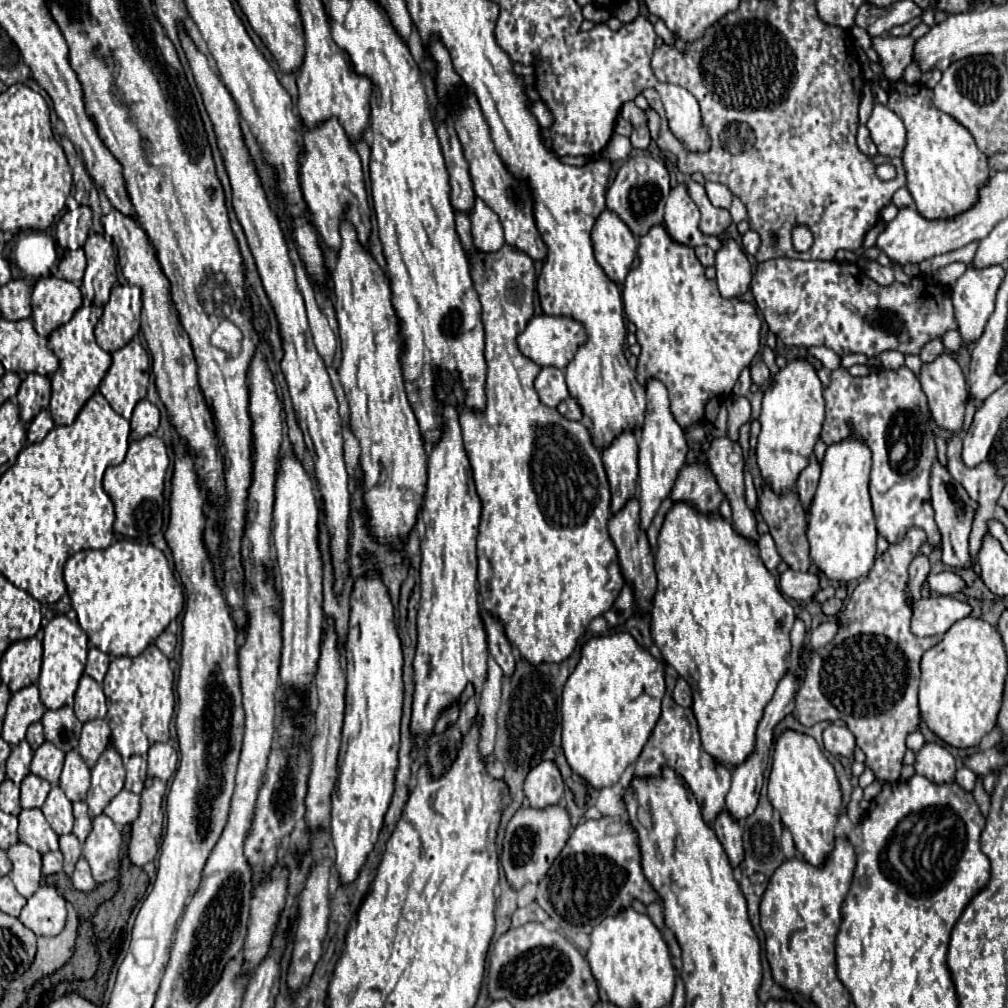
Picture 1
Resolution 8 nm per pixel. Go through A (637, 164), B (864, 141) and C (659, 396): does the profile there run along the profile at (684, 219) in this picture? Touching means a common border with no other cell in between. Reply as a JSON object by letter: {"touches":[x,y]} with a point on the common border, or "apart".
{"A":{"touches":[665,202]},"B":"apart","C":"apart"}

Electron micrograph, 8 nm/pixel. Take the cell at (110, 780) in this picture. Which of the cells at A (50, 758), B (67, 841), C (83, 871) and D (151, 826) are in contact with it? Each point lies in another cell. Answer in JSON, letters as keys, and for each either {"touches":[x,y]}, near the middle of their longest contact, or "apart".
{"A":"apart","B":"apart","C":"apart","D":"apart"}

